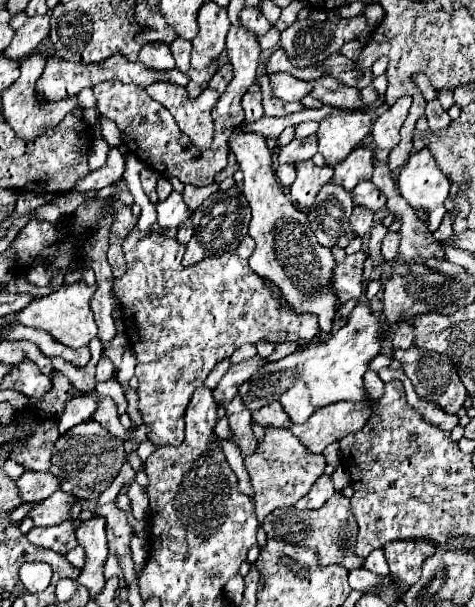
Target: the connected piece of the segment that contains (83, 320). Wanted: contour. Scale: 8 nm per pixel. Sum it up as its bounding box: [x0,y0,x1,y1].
[17,282,97,348]

